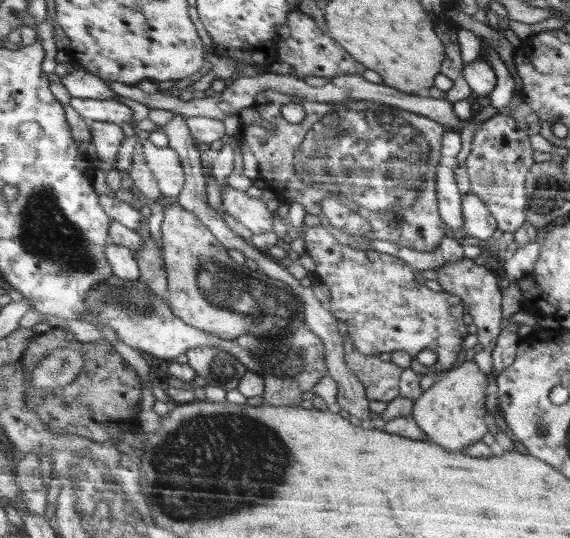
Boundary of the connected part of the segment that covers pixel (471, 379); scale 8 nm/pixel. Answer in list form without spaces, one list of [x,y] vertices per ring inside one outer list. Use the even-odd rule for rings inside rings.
[[[465,359],[459,367],[438,377],[434,385],[414,401],[411,416],[415,423],[428,435],[429,441],[435,442],[443,449],[451,452],[463,452],[465,445],[483,439],[483,435],[487,433],[487,425],[485,425],[485,413],[487,413],[485,411],[485,389],[487,389],[487,385],[489,385],[489,379],[487,379],[484,371],[477,366],[477,362],[473,359]]]

